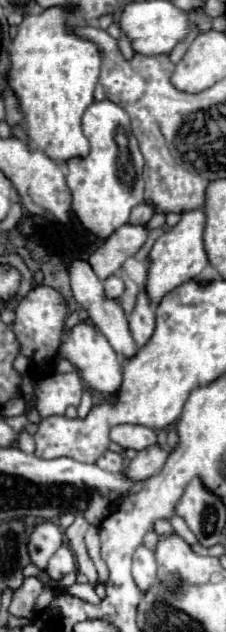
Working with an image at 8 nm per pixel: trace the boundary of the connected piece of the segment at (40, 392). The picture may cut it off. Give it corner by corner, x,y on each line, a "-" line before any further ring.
78,371
72,373
50,373
36,383
36,397
38,397
38,413
42,417
50,415
64,415
66,407
80,405
84,391
84,383

